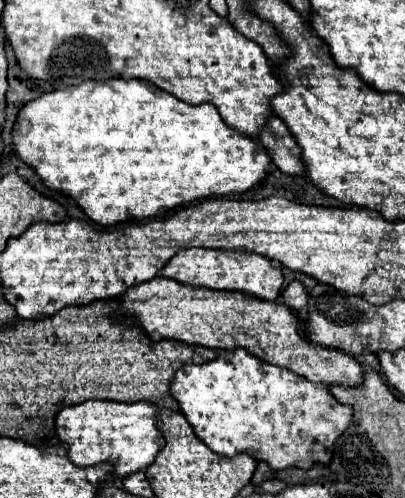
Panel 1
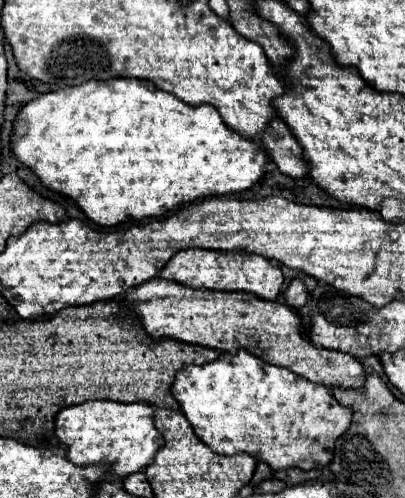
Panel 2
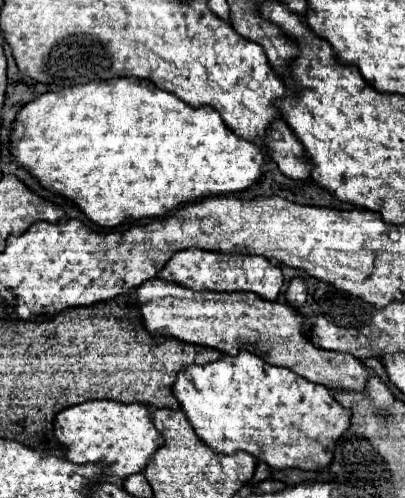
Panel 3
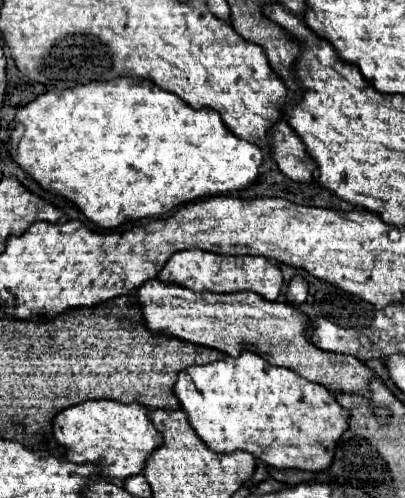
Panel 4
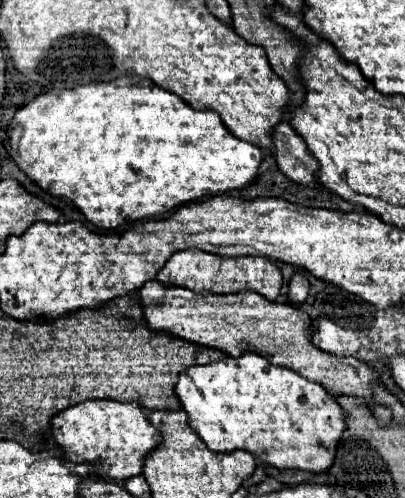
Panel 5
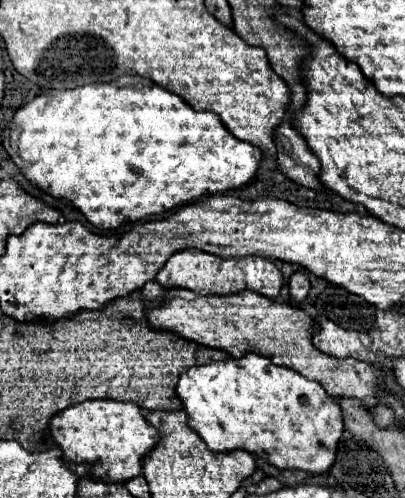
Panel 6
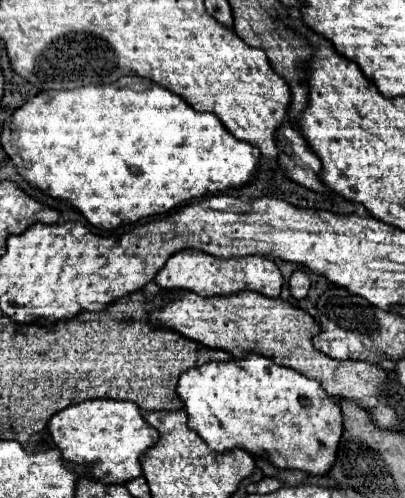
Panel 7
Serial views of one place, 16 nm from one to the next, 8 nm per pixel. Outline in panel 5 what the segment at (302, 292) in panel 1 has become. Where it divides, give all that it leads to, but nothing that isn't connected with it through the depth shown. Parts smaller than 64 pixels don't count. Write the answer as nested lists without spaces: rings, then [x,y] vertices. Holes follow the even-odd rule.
[[[294,274],[292,276],[292,280],[290,280],[290,284],[288,284],[288,298],[294,302],[294,304],[302,304],[304,300],[306,300],[306,296],[308,296],[308,280],[306,280],[306,276],[304,274]]]

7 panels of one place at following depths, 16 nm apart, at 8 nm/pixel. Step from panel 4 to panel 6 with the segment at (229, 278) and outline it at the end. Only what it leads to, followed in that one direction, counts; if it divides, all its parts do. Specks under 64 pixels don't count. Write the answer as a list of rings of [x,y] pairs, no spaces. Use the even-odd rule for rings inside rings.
[[[180,250],[172,258],[168,258],[164,268],[158,272],[156,282],[162,288],[186,288],[204,296],[212,296],[212,294],[226,296],[226,294],[236,294],[240,290],[254,290],[266,298],[278,298],[282,288],[282,274],[272,260],[262,256],[220,258],[200,250]]]

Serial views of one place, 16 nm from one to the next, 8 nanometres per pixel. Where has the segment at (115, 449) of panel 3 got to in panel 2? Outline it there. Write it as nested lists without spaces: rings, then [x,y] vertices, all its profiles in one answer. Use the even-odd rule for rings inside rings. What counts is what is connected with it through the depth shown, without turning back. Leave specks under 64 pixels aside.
[[[88,400],[68,406],[58,412],[54,432],[68,448],[70,462],[78,466],[108,464],[112,474],[118,478],[142,472],[152,462],[156,450],[164,446],[164,438],[154,426],[154,408],[142,402],[124,404],[114,400]]]

